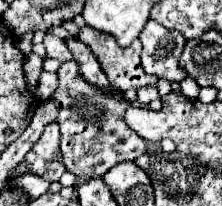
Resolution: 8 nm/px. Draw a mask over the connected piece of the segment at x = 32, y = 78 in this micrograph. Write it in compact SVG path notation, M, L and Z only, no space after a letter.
M30 54L24 62L24 76L26 76L26 84L30 86L30 90L36 88L40 72L42 72L42 60L36 54Z

